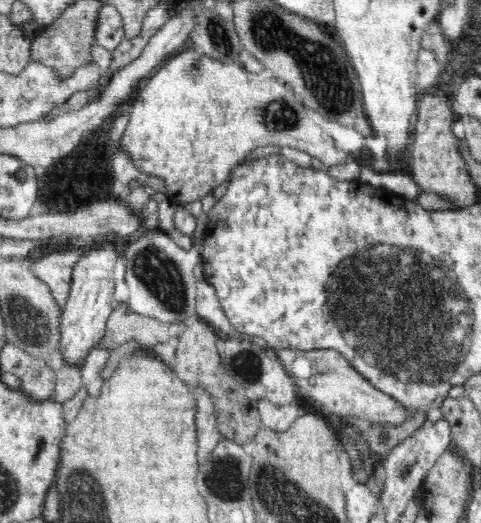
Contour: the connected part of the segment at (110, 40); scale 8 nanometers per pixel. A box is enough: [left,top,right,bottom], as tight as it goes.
[94,3,124,51]

